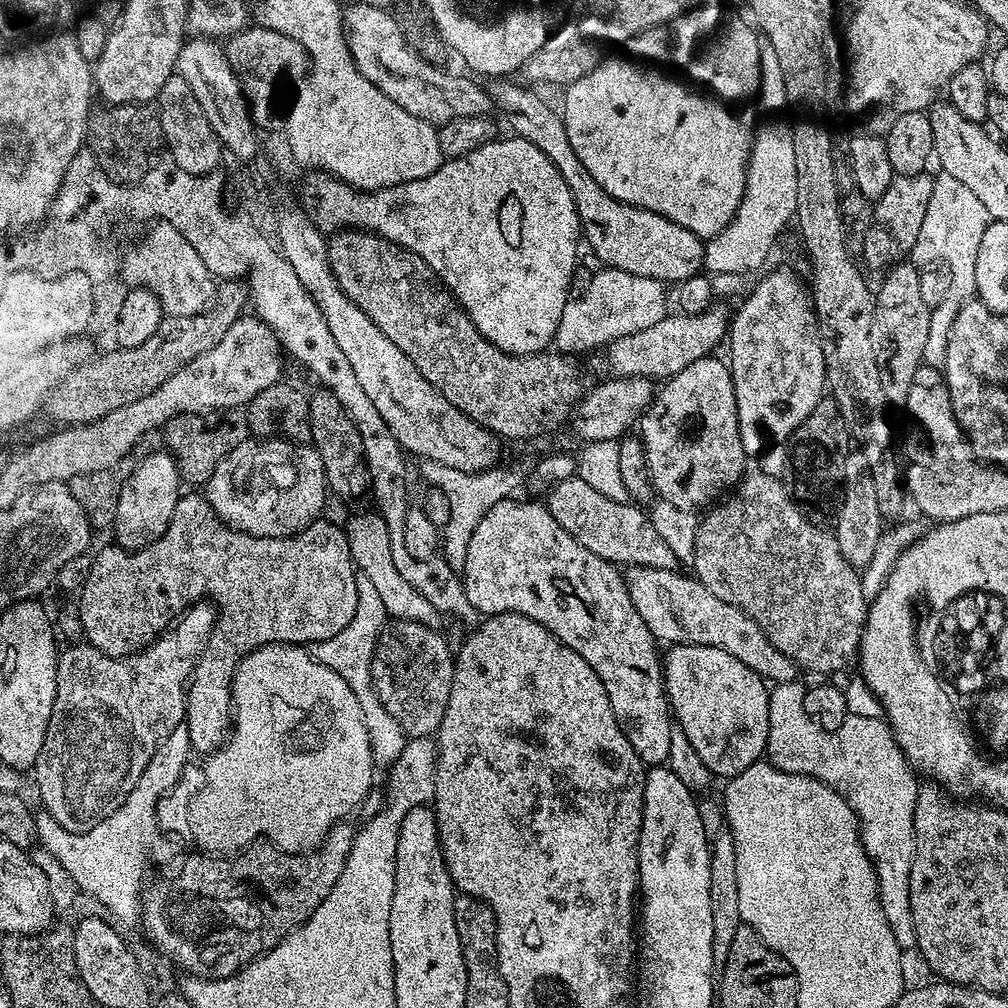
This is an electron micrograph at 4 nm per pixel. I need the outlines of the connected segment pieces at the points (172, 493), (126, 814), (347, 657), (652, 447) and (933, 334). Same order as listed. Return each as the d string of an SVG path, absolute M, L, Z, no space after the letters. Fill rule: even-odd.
M161 450L155 452L153 456L147 456L134 470L134 474L126 478L122 486L114 525L115 543L121 548L135 550L158 542L158 538L166 534L170 526L170 518L174 518L174 506L182 495L180 487L182 487L180 472L167 451Z
M180 764L150 765L152 768L146 766L146 770L142 770L138 786L126 794L126 802L122 802L122 806L118 806L110 818L102 818L102 822L90 830L71 832L63 828L49 812L40 810L35 813L39 847L54 854L62 864L62 869L70 874L85 897L93 896L111 917L115 917L118 912L132 912L132 916L140 920L142 885L145 883L140 872L149 872L145 870L144 864L153 860L156 866L163 866L172 859L175 861L185 851L185 841L177 832L167 833L163 828L156 832L161 827L156 807L162 797L175 786L172 780L179 782L176 772L182 775L184 769ZM169 840L171 844L168 844Z
M361 574L357 575L356 589L358 590L358 606L354 610L354 618L350 618L350 622L346 622L346 626L342 626L342 630L334 635L334 638L326 638L325 641L313 643L310 651L314 659L322 662L322 666L330 666L330 670L334 670L334 674L338 674L338 678L342 678L342 682L346 682L346 686L354 690L354 698L358 698L358 706L362 706L362 718L369 732L370 755L377 769L387 770L394 762L398 762L398 754L402 754L410 738L404 733L402 726L398 726L398 722L390 718L371 680L372 655L376 653L380 632L385 624L389 623L390 617L382 604L377 587L374 586L374 582L370 582L370 578Z
M715 355L703 356L698 362L690 362L686 370L667 377L659 389L664 396L656 392L646 409L652 416L644 412L638 421L640 439L648 436L644 449L652 484L660 484L656 495L679 508L707 509L717 498L735 489L746 472L738 410L732 412L736 395L731 370L723 359L716 359Z
M937 171L934 189L931 190L930 203L927 206L925 221L921 233L910 253L911 264L915 269L947 266L951 274L950 291L937 308L932 310L930 322L930 348L934 353L943 353L948 346L948 338L953 331L954 320L968 299L976 296L977 266L979 243L991 224L991 216L978 196L971 193L962 182L943 171Z

